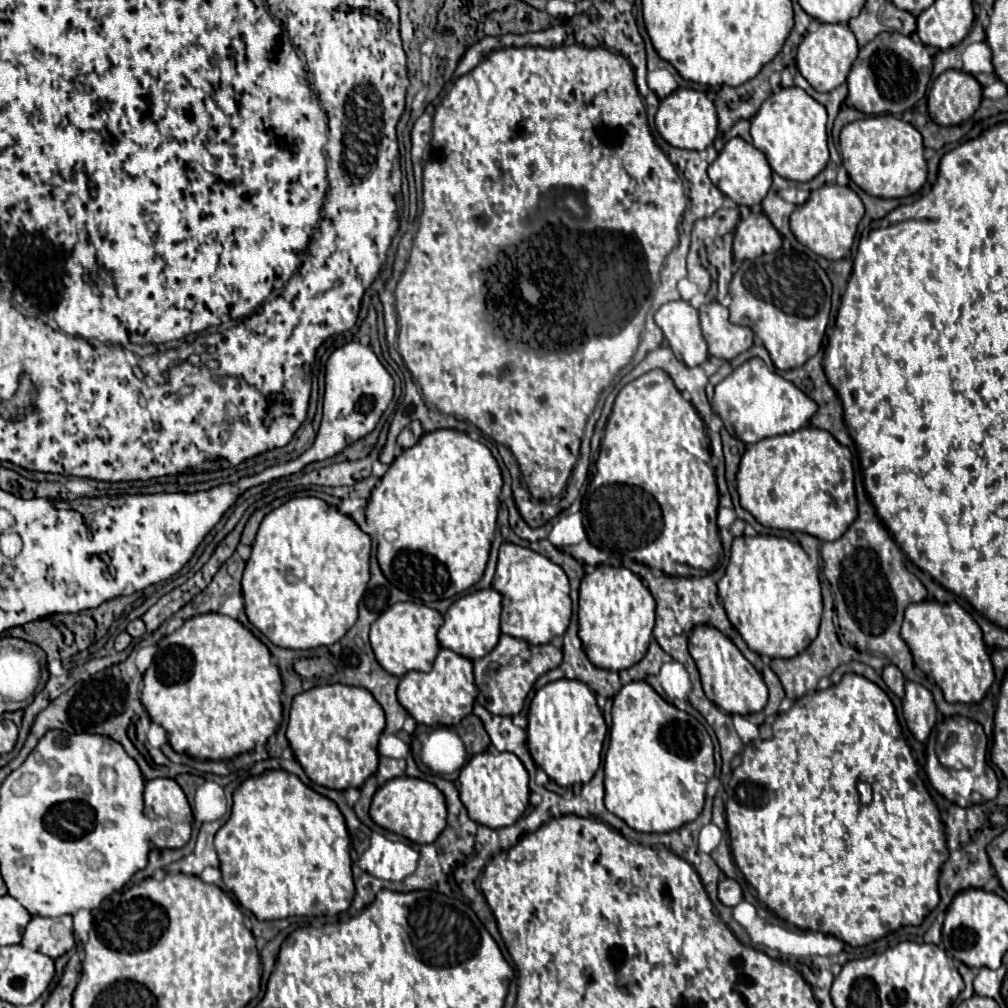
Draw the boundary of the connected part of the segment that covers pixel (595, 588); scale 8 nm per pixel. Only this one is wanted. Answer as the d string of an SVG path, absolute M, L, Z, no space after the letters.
M596 566L580 584L580 640L590 662L606 670L624 670L642 660L652 640L656 602L640 576L624 566Z

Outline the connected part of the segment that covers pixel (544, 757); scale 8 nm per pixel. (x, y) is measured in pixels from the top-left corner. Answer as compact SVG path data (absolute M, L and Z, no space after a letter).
M560 678L542 686L528 712L528 750L534 762L558 786L572 786L590 782L602 760L602 746L606 738L606 722L596 704L596 694L580 680Z

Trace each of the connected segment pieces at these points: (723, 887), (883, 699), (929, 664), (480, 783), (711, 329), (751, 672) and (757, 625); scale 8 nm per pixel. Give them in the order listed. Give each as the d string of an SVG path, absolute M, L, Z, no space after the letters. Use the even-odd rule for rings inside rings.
M722 878L718 884L718 898L722 900L724 906L738 906L744 900L744 894L736 880Z
M846 674L846 676L842 676L840 684L836 684L836 686L818 690L818 692L814 692L814 696L802 696L800 700L794 702L794 706L788 712L778 714L772 724L762 724L760 738L746 744L740 758L742 758L742 764L738 768L734 768L732 778L726 786L726 794L728 794L726 822L728 822L728 832L730 832L732 856L734 856L736 866L742 870L746 880L756 890L758 900L762 904L766 904L766 908L772 910L778 918L786 920L788 924L798 926L802 930L816 930L816 932L832 934L850 946L864 946L864 944L870 944L870 942L882 938L886 932L894 932L902 926L920 926L922 920L938 906L938 902L940 902L938 874L940 874L940 866L950 856L948 846L946 846L944 824L940 820L940 812L938 812L936 804L932 802L922 778L918 776L918 766L912 758L912 750L906 744L906 740L902 738L902 728L898 724L894 704L880 686L866 680L864 676ZM860 780L870 782L872 792L874 792L874 798L868 806L860 804L860 798L858 798L860 794L858 794L856 786ZM762 876L778 876L778 890L770 880L766 880Z
M922 600L906 608L902 640L908 644L914 664L934 676L946 702L980 702L994 682L994 668L976 620L956 602L940 604Z
M486 750L470 758L460 770L460 800L466 806L470 818L488 828L504 828L514 824L528 806L528 772L524 764L512 752Z
M718 302L700 308L700 324L710 356L732 360L754 344L754 332L746 326L732 324L728 320L728 308Z
M706 624L696 626L688 640L688 648L700 670L704 692L708 700L714 702L718 708L722 708L728 714L744 716L744 714L760 712L766 706L768 688L762 680L762 674L742 656L742 652L734 646L734 642L728 640L720 630Z
M740 536L732 542L732 556L726 566L724 578L718 582L722 594L722 604L734 628L740 632L744 642L756 654L766 654L770 658L792 658L808 648L816 638L820 616L822 616L822 594L818 570L810 562L808 554L800 544L778 536Z

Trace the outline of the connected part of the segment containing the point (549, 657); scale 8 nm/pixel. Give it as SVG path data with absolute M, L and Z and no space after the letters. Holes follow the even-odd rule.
M508 634L500 636L498 646L486 654L484 658L474 660L474 676L476 676L476 684L478 684L478 702L492 714L498 716L516 716L522 706L524 700L528 696L528 692L532 690L534 682L548 670L556 668L562 662L562 650L552 646L552 644L540 644L534 646L522 638L514 638ZM496 662L498 668L490 670L488 666Z

